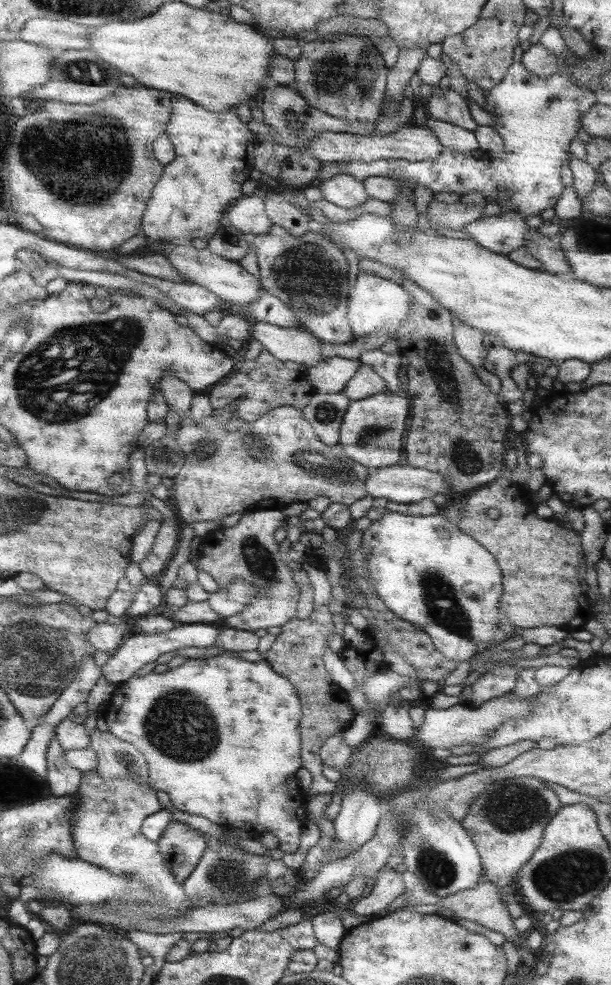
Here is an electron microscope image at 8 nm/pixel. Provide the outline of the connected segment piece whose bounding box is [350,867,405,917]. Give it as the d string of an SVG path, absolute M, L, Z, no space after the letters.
M394 868L379 872L376 883L369 896L362 897L360 901L350 905L356 916L370 915L376 917L395 898L405 892L404 877L402 873L396 872Z

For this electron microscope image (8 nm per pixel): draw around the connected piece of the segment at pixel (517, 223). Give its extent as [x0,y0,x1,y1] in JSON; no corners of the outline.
[463,213,531,255]

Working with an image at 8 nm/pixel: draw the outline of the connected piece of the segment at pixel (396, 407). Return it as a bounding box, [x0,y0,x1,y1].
[339,391,411,469]

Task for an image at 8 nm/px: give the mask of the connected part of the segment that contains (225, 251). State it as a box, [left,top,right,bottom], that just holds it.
[202,223,250,263]

